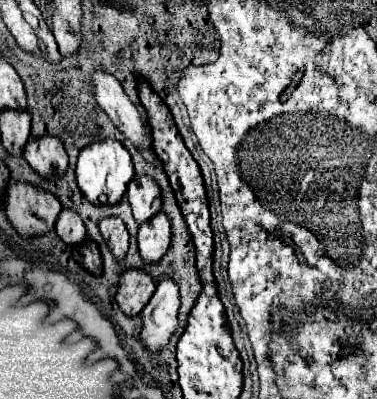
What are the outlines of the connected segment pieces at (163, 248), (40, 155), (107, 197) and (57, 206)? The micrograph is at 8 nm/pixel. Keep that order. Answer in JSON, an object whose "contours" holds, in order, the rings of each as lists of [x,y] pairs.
{"contours":[[[[164,211],[148,219],[148,223],[142,223],[138,229],[138,249],[142,259],[146,263],[160,261],[170,247],[170,235],[172,235],[172,227]]],[[[52,135],[30,137],[24,145],[24,159],[40,175],[64,173],[68,167],[68,155],[64,151],[64,145]]],[[[114,139],[96,141],[88,147],[84,147],[78,155],[76,181],[78,181],[78,187],[84,193],[84,197],[94,205],[114,205],[114,203],[118,203],[122,199],[122,195],[126,193],[126,187],[132,181],[132,177],[134,177],[132,157],[130,157],[128,149]]],[[[8,183],[4,193],[4,211],[22,237],[50,231],[62,211],[62,203],[50,191],[32,183]]]]}

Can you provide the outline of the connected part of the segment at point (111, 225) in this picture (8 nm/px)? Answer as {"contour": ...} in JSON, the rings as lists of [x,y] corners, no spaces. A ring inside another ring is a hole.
{"contour":[[[104,217],[98,223],[104,241],[108,243],[112,255],[116,259],[122,259],[128,251],[128,229],[126,223],[120,217]]]}

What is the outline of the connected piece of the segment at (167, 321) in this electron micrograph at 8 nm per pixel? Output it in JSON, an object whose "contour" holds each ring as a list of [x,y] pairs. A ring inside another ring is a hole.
{"contour":[[[160,279],[148,305],[142,309],[142,339],[150,351],[162,349],[178,325],[180,291],[172,279]]]}

